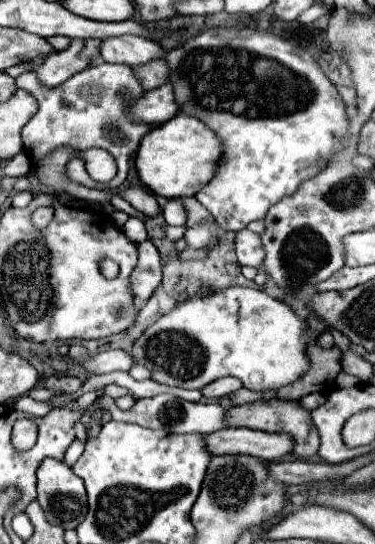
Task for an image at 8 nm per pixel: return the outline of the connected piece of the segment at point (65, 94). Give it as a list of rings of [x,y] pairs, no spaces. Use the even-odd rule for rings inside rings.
[[[96,64],[90,66],[72,78],[68,78],[64,84],[58,88],[44,88],[38,84],[36,76],[32,72],[26,72],[16,78],[18,88],[30,92],[38,100],[38,112],[32,116],[32,120],[22,128],[22,140],[24,140],[24,150],[32,160],[38,160],[52,152],[58,146],[72,146],[74,150],[88,150],[88,148],[104,148],[108,150],[116,164],[118,164],[118,174],[114,180],[102,184],[96,182],[88,176],[84,168],[84,160],[74,158],[66,166],[66,174],[70,180],[88,186],[88,188],[98,188],[98,190],[114,190],[118,188],[126,176],[128,176],[128,162],[130,156],[136,152],[140,138],[152,128],[148,124],[138,124],[132,122],[126,116],[128,104],[136,98],[142,96],[142,86],[134,78],[132,70],[124,64]],[[30,148],[50,148],[50,150],[30,150]]]

